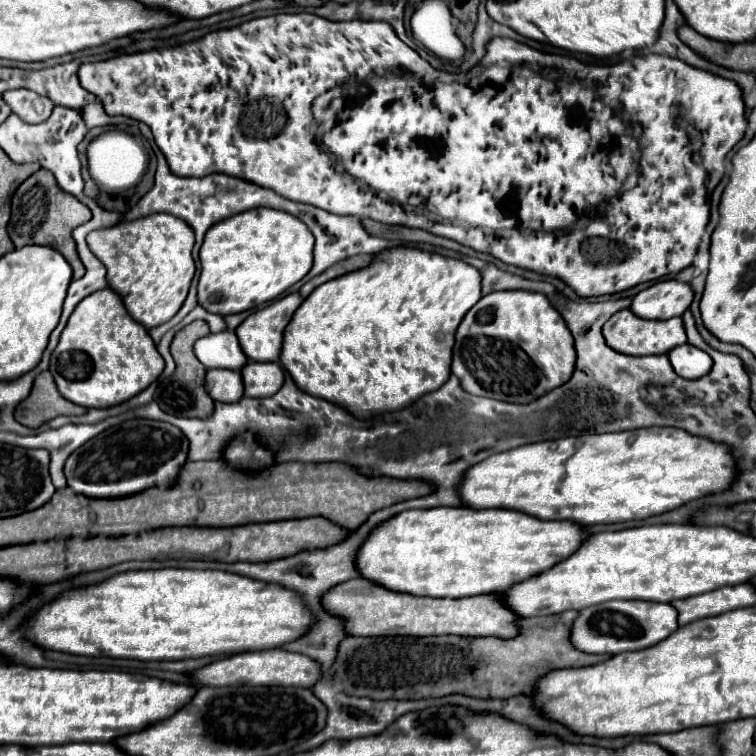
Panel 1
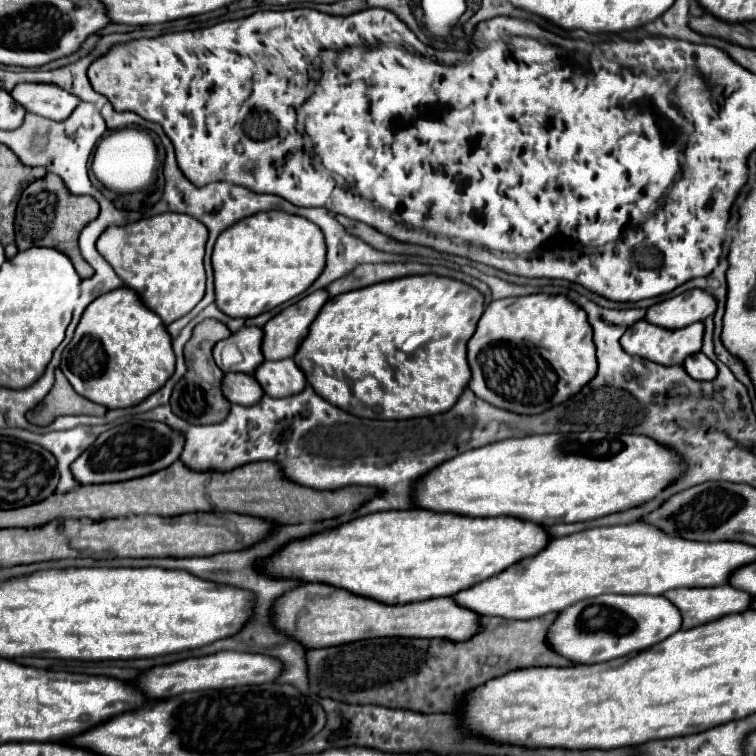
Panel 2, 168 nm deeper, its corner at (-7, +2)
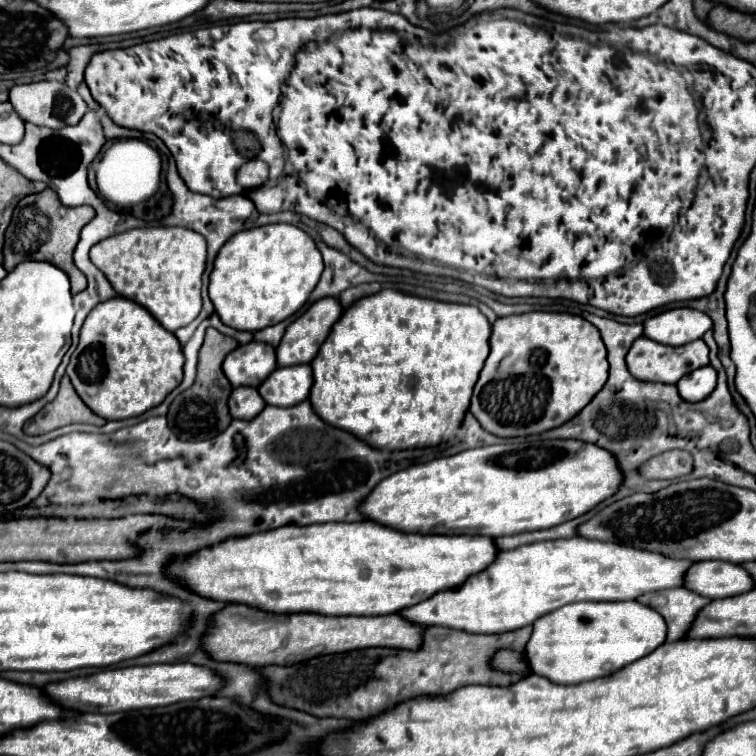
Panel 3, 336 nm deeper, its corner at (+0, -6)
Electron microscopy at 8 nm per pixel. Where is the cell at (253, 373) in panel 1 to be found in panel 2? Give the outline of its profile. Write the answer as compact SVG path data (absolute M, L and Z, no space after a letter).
M293 358L263 362L263 366L255 372L255 378L263 386L265 394L275 396L275 398L299 394L307 386L307 378L299 370Z

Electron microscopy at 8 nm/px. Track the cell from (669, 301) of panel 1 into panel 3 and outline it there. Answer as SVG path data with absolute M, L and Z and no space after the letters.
M672 308L644 322L644 336L668 346L682 346L698 340L712 328L712 318L694 308Z

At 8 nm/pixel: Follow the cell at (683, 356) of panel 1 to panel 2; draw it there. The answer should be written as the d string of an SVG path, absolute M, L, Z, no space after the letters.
M697 352L695 356L689 356L683 364L683 368L687 370L687 374L693 378L693 380L703 380L703 382L709 382L717 376L717 366L715 362L711 362L703 352Z

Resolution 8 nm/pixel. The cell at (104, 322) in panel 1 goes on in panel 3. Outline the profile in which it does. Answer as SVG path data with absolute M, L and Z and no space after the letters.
M116 296L88 314L66 376L92 412L106 420L124 420L158 406L182 380L182 364L176 336L164 330L144 306Z

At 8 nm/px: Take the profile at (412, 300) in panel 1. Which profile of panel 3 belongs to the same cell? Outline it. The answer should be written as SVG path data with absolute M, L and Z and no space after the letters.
M382 290L352 302L332 326L328 340L310 362L314 376L310 402L328 424L372 442L374 448L400 450L446 442L470 406L472 388L488 356L488 338L490 322L476 306Z

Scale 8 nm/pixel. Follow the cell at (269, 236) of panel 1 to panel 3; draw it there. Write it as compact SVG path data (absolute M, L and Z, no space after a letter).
M268 224L234 234L214 260L210 300L220 320L236 330L256 332L294 314L308 300L324 270L314 240L294 224Z

